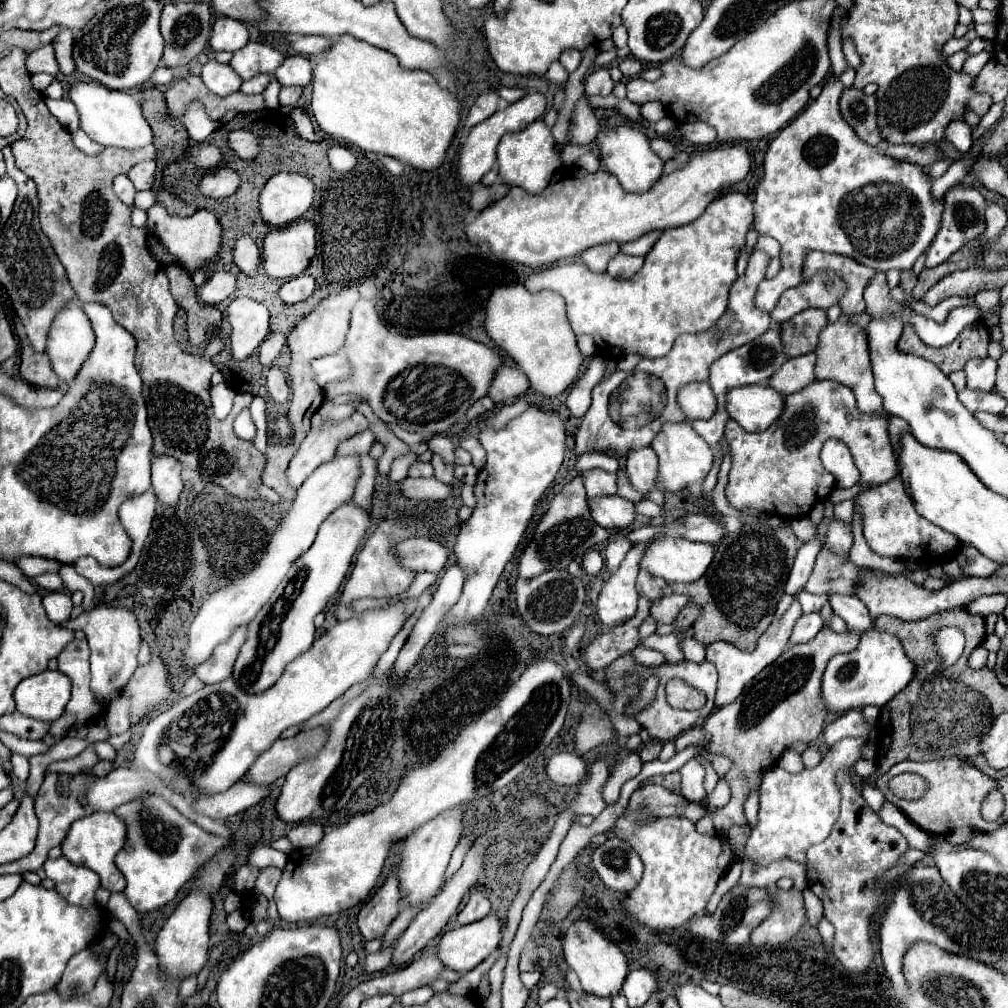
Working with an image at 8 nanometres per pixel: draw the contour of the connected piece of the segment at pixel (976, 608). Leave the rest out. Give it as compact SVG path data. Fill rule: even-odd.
M983 595L973 601L973 609L971 609L970 603L966 606L966 610L970 614L979 614L983 617L993 613L999 615L1005 609L1005 603L1007 603L1005 595Z

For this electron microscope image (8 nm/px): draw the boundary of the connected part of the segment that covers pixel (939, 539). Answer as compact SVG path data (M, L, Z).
M899 477L861 493L853 501L855 506L861 507L863 513L863 537L871 551L881 557L915 559L925 565L935 565L945 563L959 549L959 541L951 533L935 527L915 513L913 503L905 493Z

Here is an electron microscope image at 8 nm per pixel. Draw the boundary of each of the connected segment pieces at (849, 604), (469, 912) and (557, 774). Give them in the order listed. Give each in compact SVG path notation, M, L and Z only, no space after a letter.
M829 593L829 603L833 611L847 623L851 631L869 631L873 627L873 619L867 611L867 607L851 597L851 595L839 595L839 593Z
M473 891L471 897L469 897L469 903L467 903L465 909L457 915L457 923L459 923L459 925L475 923L475 921L483 919L485 915L489 915L489 911L491 911L491 903L489 903L489 899L483 897L483 893Z
M561 751L561 753L555 753L555 755L547 761L545 771L547 771L547 777L549 777L553 783L575 787L575 785L579 785L579 781L585 779L587 765L585 765L585 761L581 759L581 755Z

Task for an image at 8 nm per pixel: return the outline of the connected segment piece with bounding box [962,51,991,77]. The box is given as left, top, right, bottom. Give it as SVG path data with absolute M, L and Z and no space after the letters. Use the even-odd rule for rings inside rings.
M986 51L972 55L964 63L962 71L972 77L976 77L990 59L991 55Z

